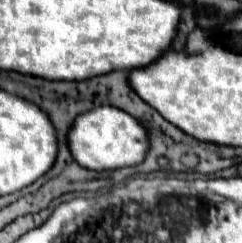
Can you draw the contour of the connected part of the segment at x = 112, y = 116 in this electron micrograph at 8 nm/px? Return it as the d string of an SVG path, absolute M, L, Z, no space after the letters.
M99 106L97 110L81 114L81 118L77 118L77 122L67 132L67 146L79 166L95 172L139 164L149 150L145 128L133 116L113 106Z

